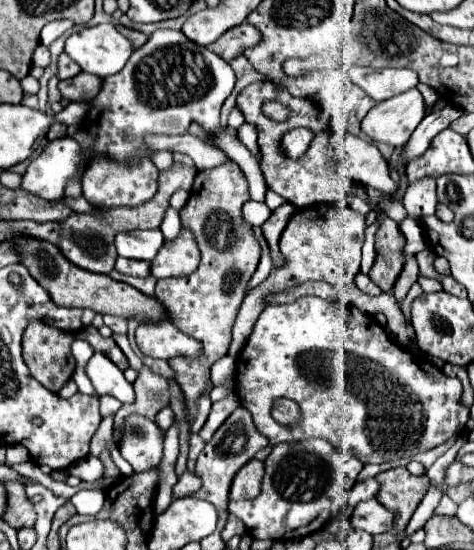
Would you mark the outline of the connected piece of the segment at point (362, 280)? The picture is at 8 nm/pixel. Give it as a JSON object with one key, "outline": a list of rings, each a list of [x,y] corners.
{"outline":[[[357,273],[355,285],[357,285],[363,293],[367,293],[367,295],[381,295],[381,289],[379,289],[379,287],[369,279],[369,275],[365,275],[365,273]]]}

